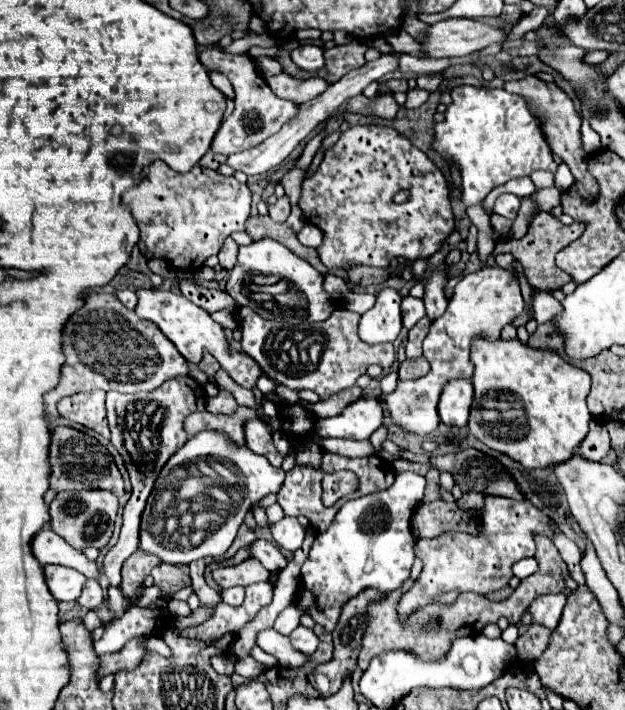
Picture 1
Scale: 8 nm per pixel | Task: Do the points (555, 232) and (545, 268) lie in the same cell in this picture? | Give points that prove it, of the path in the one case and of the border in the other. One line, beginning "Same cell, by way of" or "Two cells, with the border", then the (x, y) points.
Same cell, by way of (551, 250)

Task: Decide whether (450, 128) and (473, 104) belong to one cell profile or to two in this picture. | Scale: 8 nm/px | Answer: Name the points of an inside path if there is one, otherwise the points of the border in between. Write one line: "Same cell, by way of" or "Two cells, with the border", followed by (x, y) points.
Same cell, by way of (465, 107)

